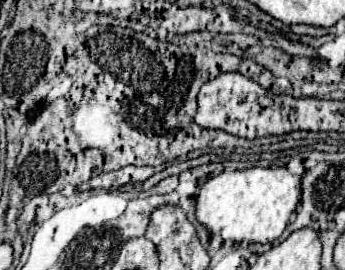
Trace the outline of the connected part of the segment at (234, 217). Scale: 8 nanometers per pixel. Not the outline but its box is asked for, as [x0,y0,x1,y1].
[196,165,300,243]

